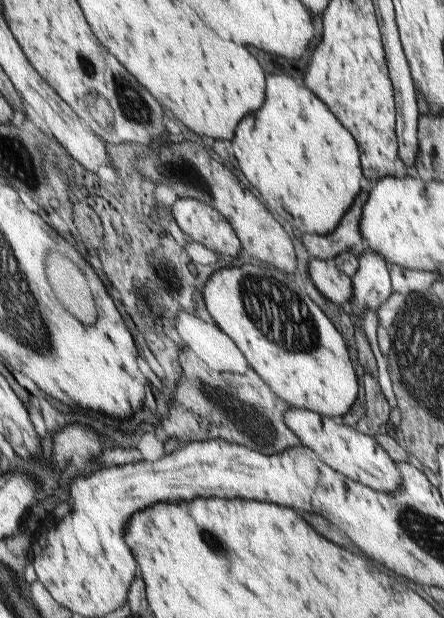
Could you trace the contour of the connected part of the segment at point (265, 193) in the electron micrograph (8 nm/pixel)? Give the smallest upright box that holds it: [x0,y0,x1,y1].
[231,75,365,236]

